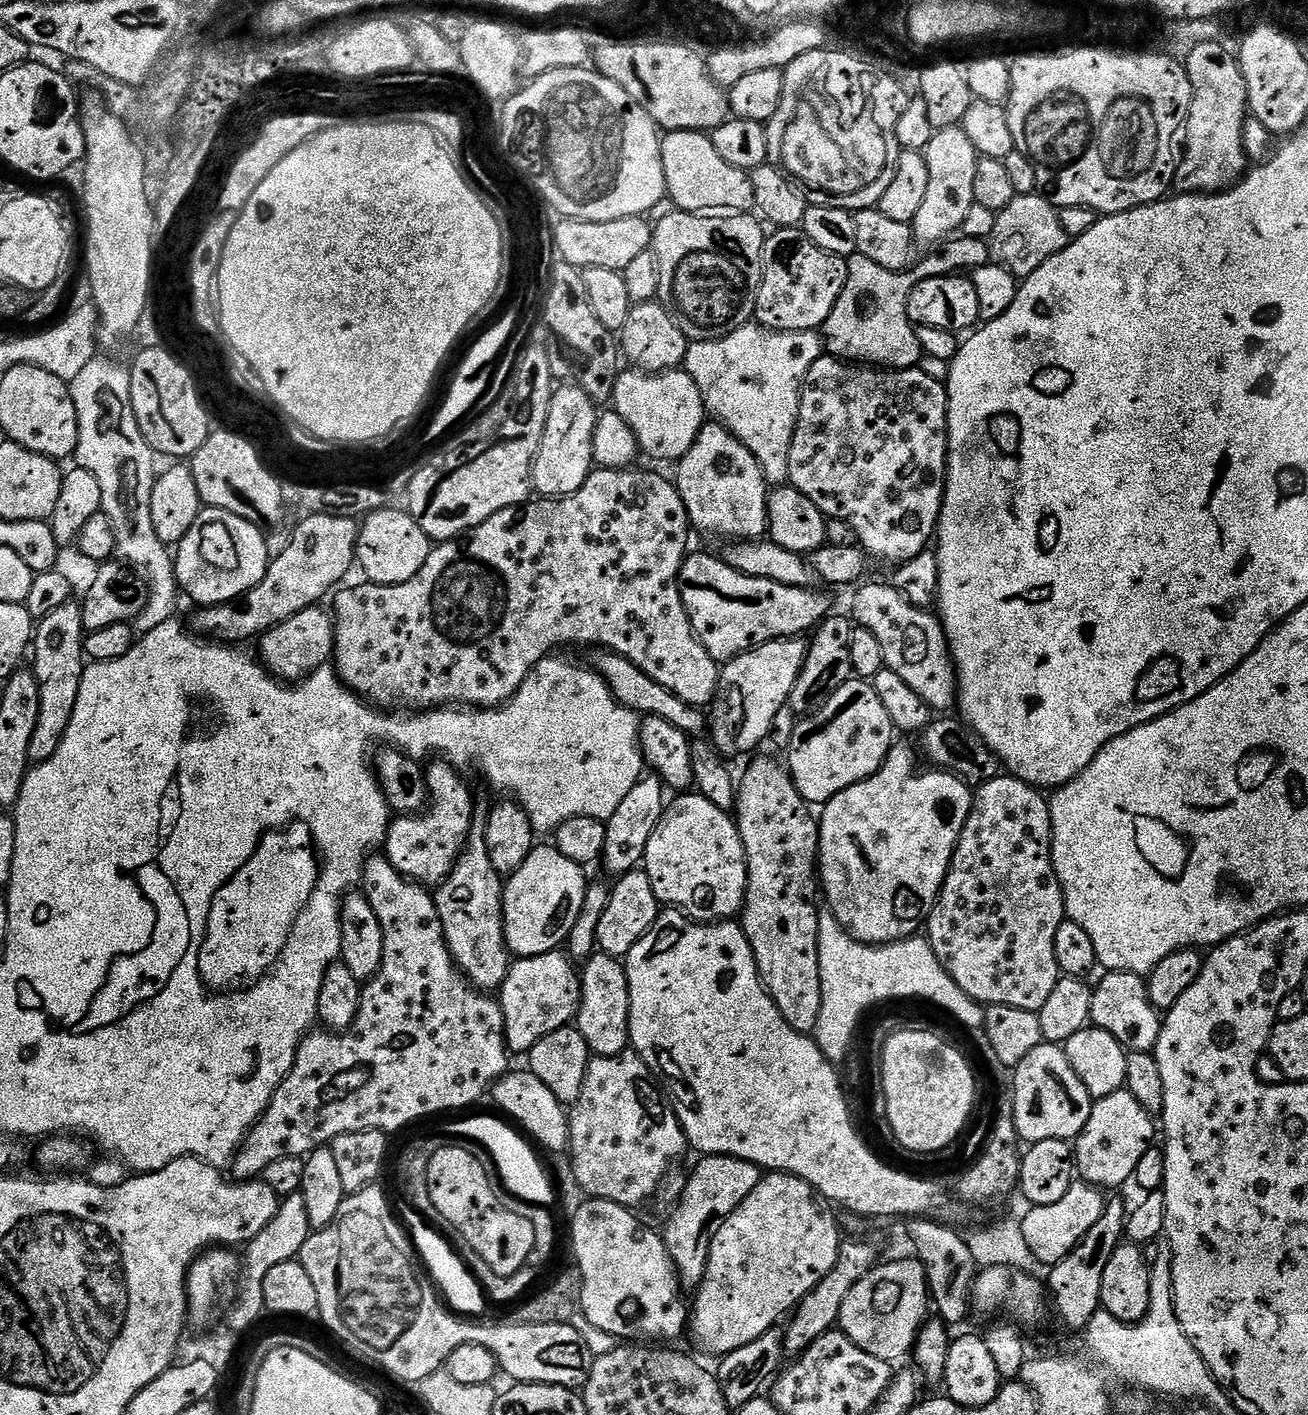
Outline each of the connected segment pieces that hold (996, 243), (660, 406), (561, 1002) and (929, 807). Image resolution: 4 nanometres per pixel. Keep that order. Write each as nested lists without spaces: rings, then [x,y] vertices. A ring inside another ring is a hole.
[[[1029,194],[1012,199],[1010,206],[1006,206],[996,213],[994,230],[986,247],[992,251],[991,259],[1008,273],[1017,278],[1034,274],[1042,262],[1054,258],[1070,243],[1070,237],[1060,225],[1060,214],[1043,194]]]
[[[624,370],[616,377],[611,403],[626,423],[632,427],[639,451],[656,460],[679,462],[694,446],[694,438],[706,422],[704,399],[690,374],[683,370],[646,373]]]
[[[563,951],[525,956],[511,961],[504,985],[498,989],[509,1053],[527,1054],[546,1034],[569,1027],[580,1010],[581,973]]]
[[[897,743],[888,752],[884,759],[884,765],[873,776],[842,790],[836,797],[823,805],[819,813],[820,826],[820,854],[818,857],[818,880],[822,885],[822,896],[828,899],[827,907],[836,915],[841,926],[851,934],[855,940],[861,940],[863,944],[895,944],[898,940],[906,940],[917,935],[916,932],[925,927],[932,907],[936,905],[936,899],[944,885],[946,874],[950,870],[952,852],[958,846],[962,830],[966,826],[966,818],[972,812],[973,789],[965,784],[959,776],[951,776],[943,770],[927,770],[928,772],[916,772],[917,753],[907,748],[906,745]]]

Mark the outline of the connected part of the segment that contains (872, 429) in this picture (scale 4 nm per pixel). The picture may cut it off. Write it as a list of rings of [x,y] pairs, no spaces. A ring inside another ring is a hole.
[[[821,354],[810,366],[803,384],[800,386],[800,409],[796,419],[794,438],[790,442],[790,470],[788,479],[791,487],[797,488],[825,517],[833,521],[845,520],[856,535],[855,543],[873,561],[889,560],[892,566],[899,566],[906,560],[913,560],[919,552],[929,547],[936,535],[936,523],[940,520],[940,506],[944,501],[944,479],[948,473],[948,389],[928,372],[920,372],[919,367],[899,370],[881,370],[875,366],[853,366],[835,356]]]

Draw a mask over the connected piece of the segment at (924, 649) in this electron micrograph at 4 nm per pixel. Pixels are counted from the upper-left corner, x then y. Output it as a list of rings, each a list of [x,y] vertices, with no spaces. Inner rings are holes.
[[[861,583],[855,589],[857,592],[856,597],[852,600],[850,616],[859,627],[870,630],[870,634],[874,634],[874,638],[878,638],[878,643],[882,645],[884,667],[894,670],[894,674],[898,674],[898,678],[903,678],[906,686],[912,687],[918,693],[918,698],[922,698],[922,702],[926,702],[937,713],[947,713],[944,712],[947,708],[955,709],[958,704],[956,665],[952,663],[952,651],[948,648],[948,639],[939,615],[935,611],[911,604],[891,583],[868,583]]]

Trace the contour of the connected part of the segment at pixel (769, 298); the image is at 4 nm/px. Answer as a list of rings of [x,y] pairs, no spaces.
[[[799,227],[776,228],[773,233],[764,241],[764,269],[756,299],[755,323],[771,332],[816,332],[823,329],[826,318],[830,318],[830,310],[834,310],[842,294],[842,286],[846,286],[847,259],[814,246]]]

